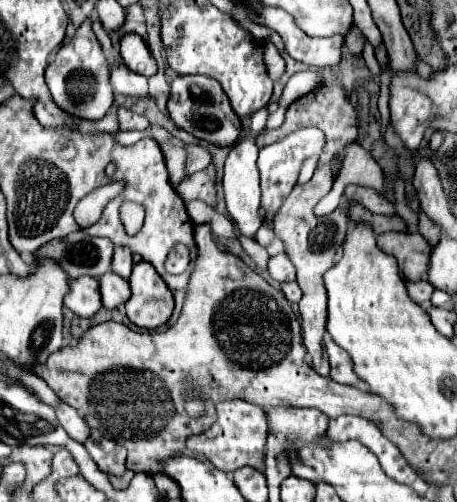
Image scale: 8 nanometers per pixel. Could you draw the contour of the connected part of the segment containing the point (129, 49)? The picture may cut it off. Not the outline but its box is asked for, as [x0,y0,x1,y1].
[120,34,156,76]

